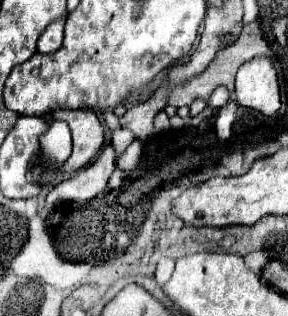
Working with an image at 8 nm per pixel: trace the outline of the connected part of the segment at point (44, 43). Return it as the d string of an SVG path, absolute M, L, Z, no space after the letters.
M55 22L45 28L37 42L39 52L53 52L63 44L63 22Z

